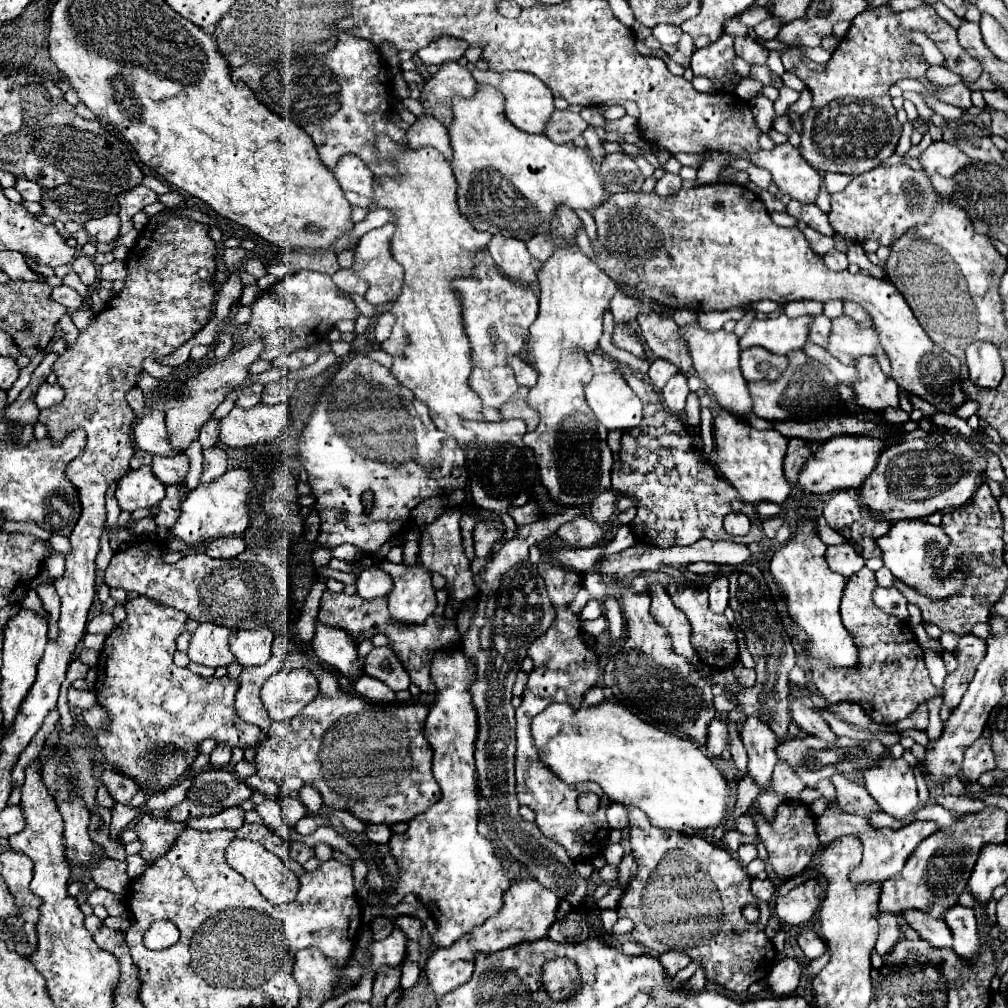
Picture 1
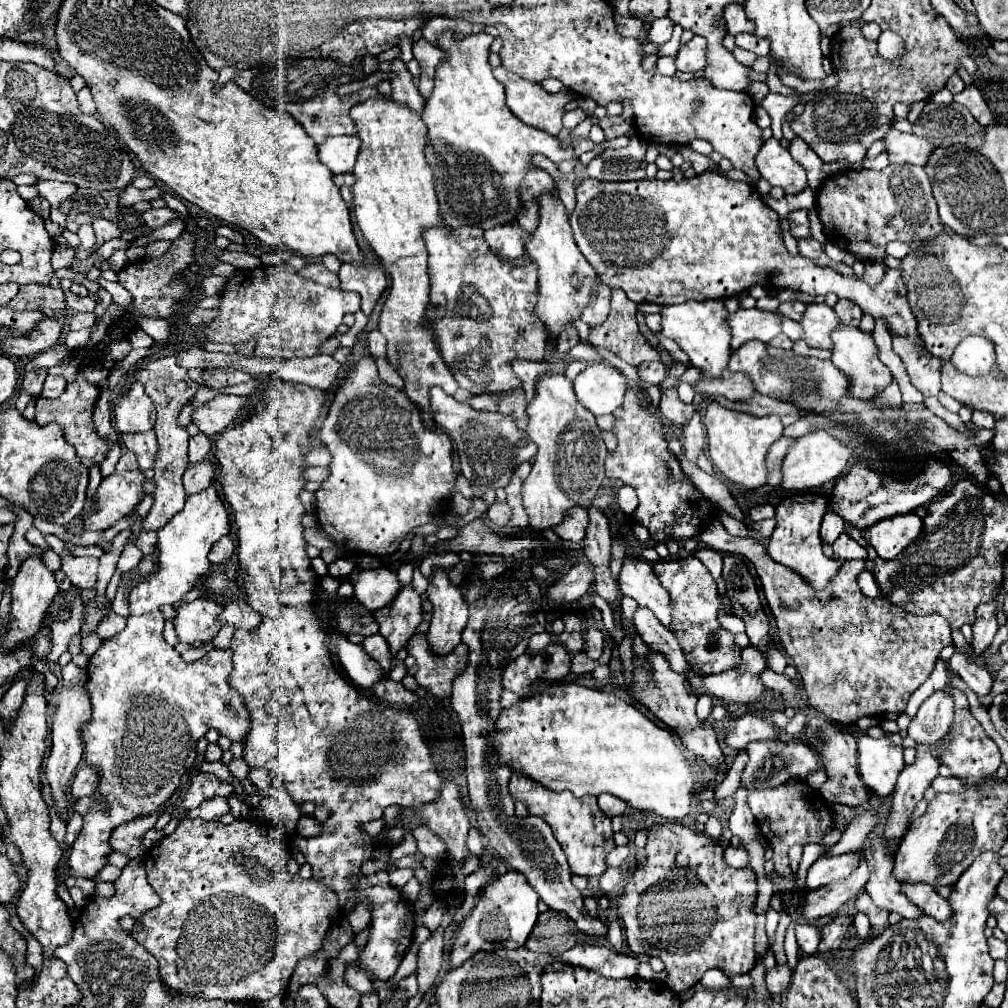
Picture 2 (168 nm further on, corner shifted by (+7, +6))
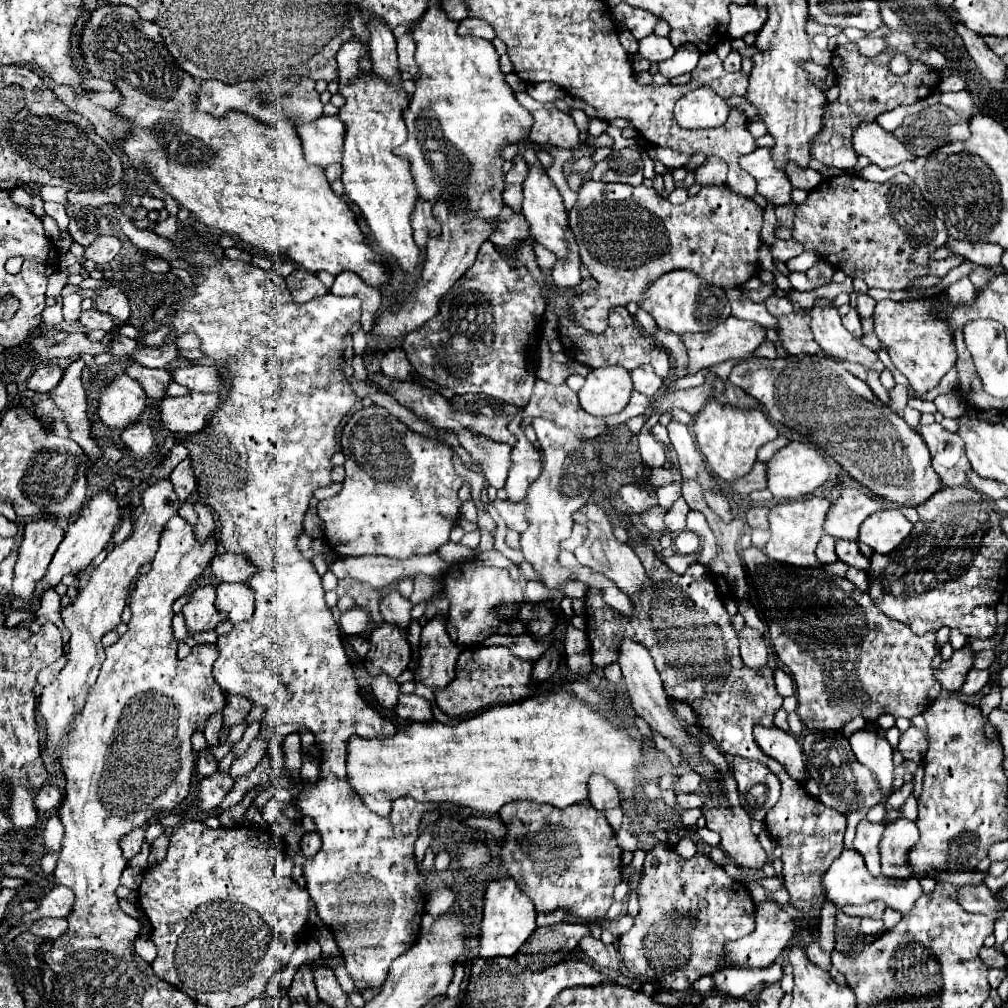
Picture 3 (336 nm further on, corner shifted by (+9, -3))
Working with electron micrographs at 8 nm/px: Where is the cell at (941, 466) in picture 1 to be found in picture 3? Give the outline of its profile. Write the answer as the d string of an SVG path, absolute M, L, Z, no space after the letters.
M845 489L831 505L823 531L835 539L857 541L859 525L867 519L867 515L881 509L885 509L881 499L869 497L859 489Z

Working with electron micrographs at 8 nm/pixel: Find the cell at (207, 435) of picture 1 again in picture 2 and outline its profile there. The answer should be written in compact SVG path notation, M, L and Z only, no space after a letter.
M199 432L197 436L191 436L189 438L189 464L195 464L201 458L205 458L209 448L211 448L211 440L203 432Z

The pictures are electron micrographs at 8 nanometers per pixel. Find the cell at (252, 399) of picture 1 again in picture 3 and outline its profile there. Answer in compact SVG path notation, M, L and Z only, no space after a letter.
M193 365L193 367L181 367L171 369L171 379L191 391L203 391L203 393L225 393L225 385L221 381L221 375L215 367L205 365Z

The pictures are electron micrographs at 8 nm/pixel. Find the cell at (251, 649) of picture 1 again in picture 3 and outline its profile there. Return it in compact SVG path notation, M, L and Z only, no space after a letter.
M219 583L215 605L231 623L241 623L253 615L255 597L251 587L245 583Z

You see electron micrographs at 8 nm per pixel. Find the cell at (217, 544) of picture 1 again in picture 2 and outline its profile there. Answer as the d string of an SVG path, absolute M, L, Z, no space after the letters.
M225 536L225 538L221 538L219 542L213 544L213 548L211 548L211 552L209 552L209 560L211 560L213 564L221 564L221 562L229 560L229 558L233 556L233 552L235 552L233 540L231 540L229 536Z

